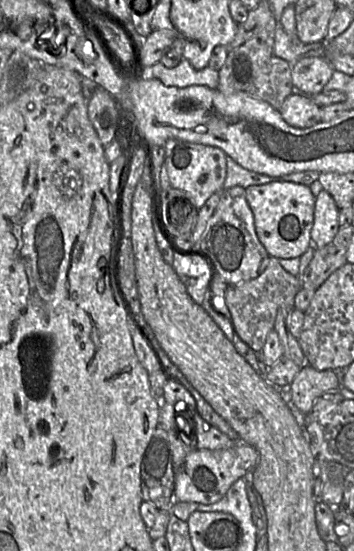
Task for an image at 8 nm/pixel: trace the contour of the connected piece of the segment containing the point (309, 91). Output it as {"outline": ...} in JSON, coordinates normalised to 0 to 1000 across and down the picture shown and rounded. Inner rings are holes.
{"outline":[[[853,103],[822,122],[831,163],[862,172],[901,171],[938,140],[941,131],[941,122],[918,103]]]}

